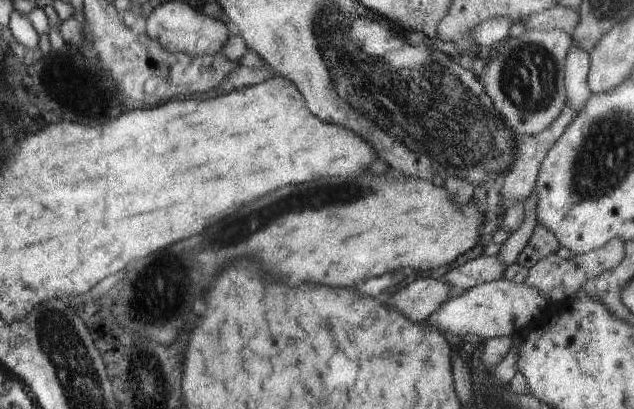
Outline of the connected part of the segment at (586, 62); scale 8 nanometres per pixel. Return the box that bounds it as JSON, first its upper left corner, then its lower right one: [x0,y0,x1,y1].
[565,42,591,114]

